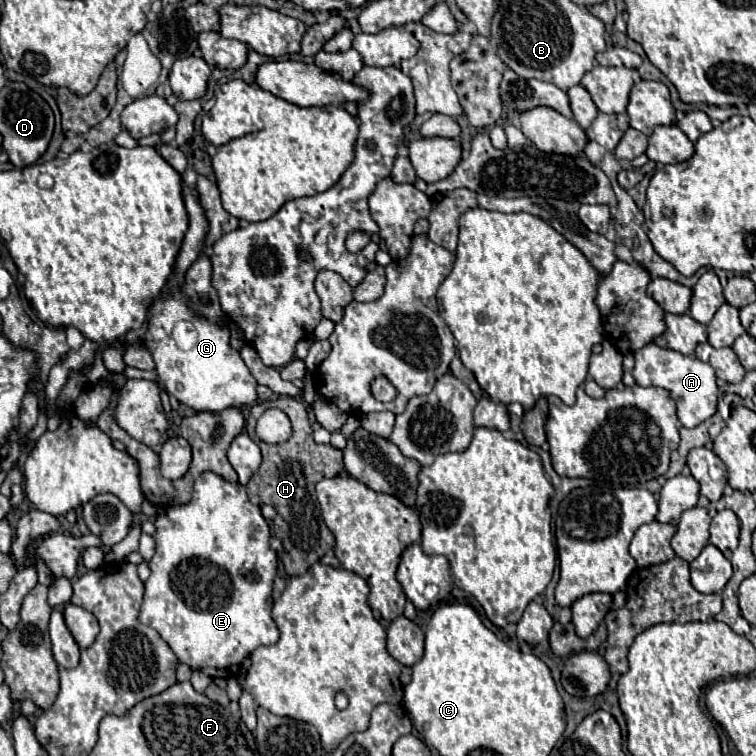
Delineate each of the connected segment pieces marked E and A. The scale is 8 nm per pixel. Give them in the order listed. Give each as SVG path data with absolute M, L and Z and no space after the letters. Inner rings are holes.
M201 473L195 481L193 487L193 497L187 505L175 505L169 507L167 513L163 517L155 519L155 555L149 561L149 569L151 575L145 581L145 601L141 605L141 613L139 613L139 621L151 625L153 629L159 631L159 635L167 641L167 645L173 649L173 653L177 655L177 659L185 665L189 665L191 669L197 669L201 673L209 673L209 677L231 677L239 671L239 665L243 663L243 659L247 655L251 655L257 647L261 645L275 645L279 641L279 629L271 617L271 605L269 605L269 597L273 591L273 579L275 579L275 571L277 571L277 555L275 551L269 547L269 537L271 537L271 529L269 523L265 521L265 517L261 515L259 507L253 505L247 497L247 491L241 483L229 483L223 477L215 475L215 473Z
M655 343L645 345L635 353L635 369L633 377L637 385L641 387L661 387L671 393L671 399L675 401L677 407L677 417L683 427L693 429L707 421L715 411L717 411L717 399L719 399L719 389L717 389L717 377L715 371L709 363L699 361L697 357L683 355L673 349L663 349Z

